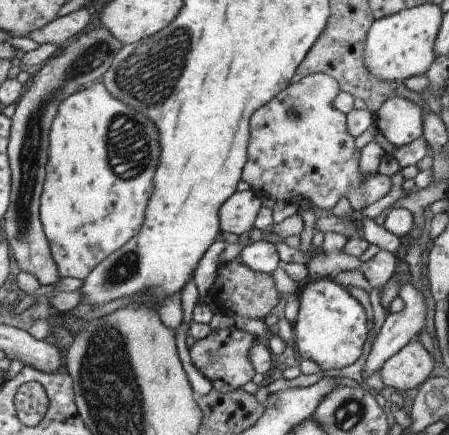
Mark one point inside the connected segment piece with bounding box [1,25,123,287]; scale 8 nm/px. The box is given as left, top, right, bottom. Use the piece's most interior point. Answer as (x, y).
(85, 59)

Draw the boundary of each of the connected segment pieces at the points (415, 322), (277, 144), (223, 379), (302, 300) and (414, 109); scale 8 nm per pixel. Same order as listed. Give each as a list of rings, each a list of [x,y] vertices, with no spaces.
[[[402,283],[397,290],[399,298],[403,300],[403,308],[397,313],[387,312],[386,318],[381,328],[375,335],[375,338],[369,348],[369,352],[361,368],[361,376],[371,376],[381,370],[383,362],[387,362],[395,352],[399,352],[403,346],[407,345],[412,339],[416,339],[417,332],[424,328],[426,318],[426,304],[424,297],[419,290],[415,290],[409,283]]]
[[[311,73],[301,80],[289,84],[277,92],[263,106],[259,106],[249,118],[247,138],[247,153],[245,164],[241,170],[240,180],[249,185],[250,190],[262,201],[270,202],[283,200],[296,204],[300,199],[310,200],[315,208],[328,214],[337,200],[343,196],[349,201],[353,210],[360,210],[363,206],[383,198],[391,189],[391,180],[386,175],[365,174],[361,176],[357,162],[359,153],[346,130],[346,116],[334,108],[332,102],[339,93],[339,84],[322,73]]]
[[[237,328],[211,330],[205,338],[195,340],[188,352],[191,356],[191,362],[211,382],[211,387],[215,388],[217,392],[227,393],[241,388],[256,374],[249,358],[247,358],[249,348],[256,340],[253,334]]]
[[[315,278],[296,290],[299,308],[291,323],[293,344],[299,357],[315,362],[320,372],[341,369],[353,364],[361,355],[363,343],[369,332],[365,311],[343,287],[327,278]]]
[[[403,96],[387,98],[373,114],[378,132],[395,148],[411,145],[422,137],[423,108]]]

